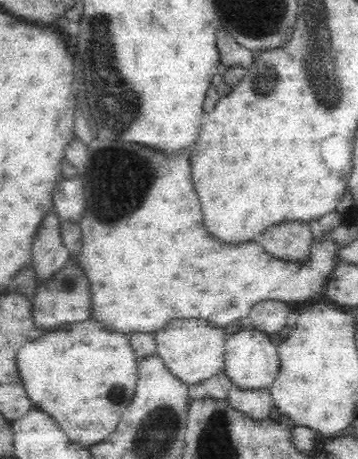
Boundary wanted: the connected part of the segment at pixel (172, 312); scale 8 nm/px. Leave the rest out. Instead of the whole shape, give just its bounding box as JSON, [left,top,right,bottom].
[71,141,335,335]

